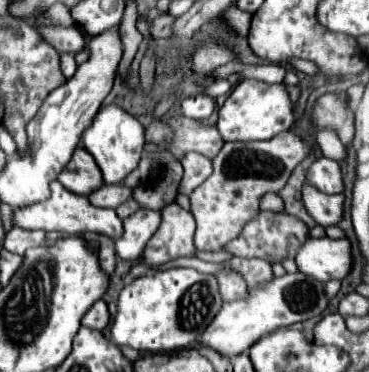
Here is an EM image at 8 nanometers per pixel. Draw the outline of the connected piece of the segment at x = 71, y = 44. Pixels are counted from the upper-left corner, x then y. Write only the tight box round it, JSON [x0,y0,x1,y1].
[39,26,85,52]

